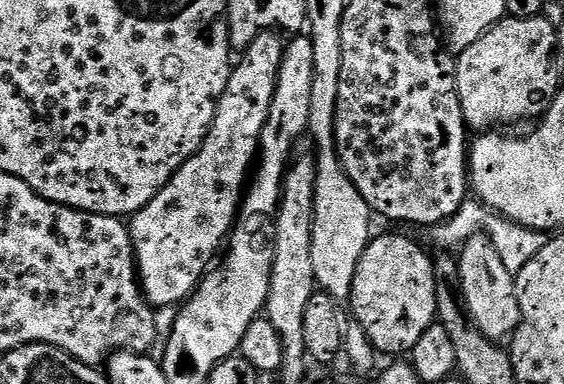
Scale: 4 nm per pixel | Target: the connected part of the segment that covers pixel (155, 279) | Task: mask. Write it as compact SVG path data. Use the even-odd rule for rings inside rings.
M268 30L251 40L251 44L238 57L241 59L238 62L236 59L235 65L230 69L227 88L217 101L215 120L195 156L187 159L173 173L167 185L139 213L132 215L128 223L129 235L133 241L133 256L137 260L137 276L146 300L154 308L176 307L184 303L210 269L209 261L216 256L217 249L219 254L226 245L237 220L237 212L241 208L251 167L259 153L261 133L271 112L271 100L275 96L287 45L286 39L281 38L284 37L278 31Z

